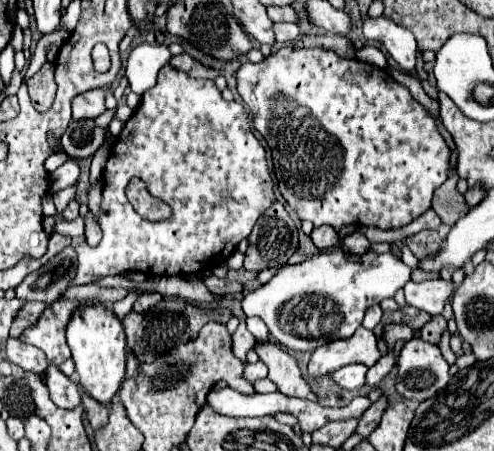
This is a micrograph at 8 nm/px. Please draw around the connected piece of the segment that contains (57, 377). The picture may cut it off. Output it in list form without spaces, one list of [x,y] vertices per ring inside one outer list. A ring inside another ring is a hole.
[[[50,365],[46,371],[46,385],[50,389],[50,399],[62,409],[80,407],[80,389],[78,385],[66,377],[56,365]]]

